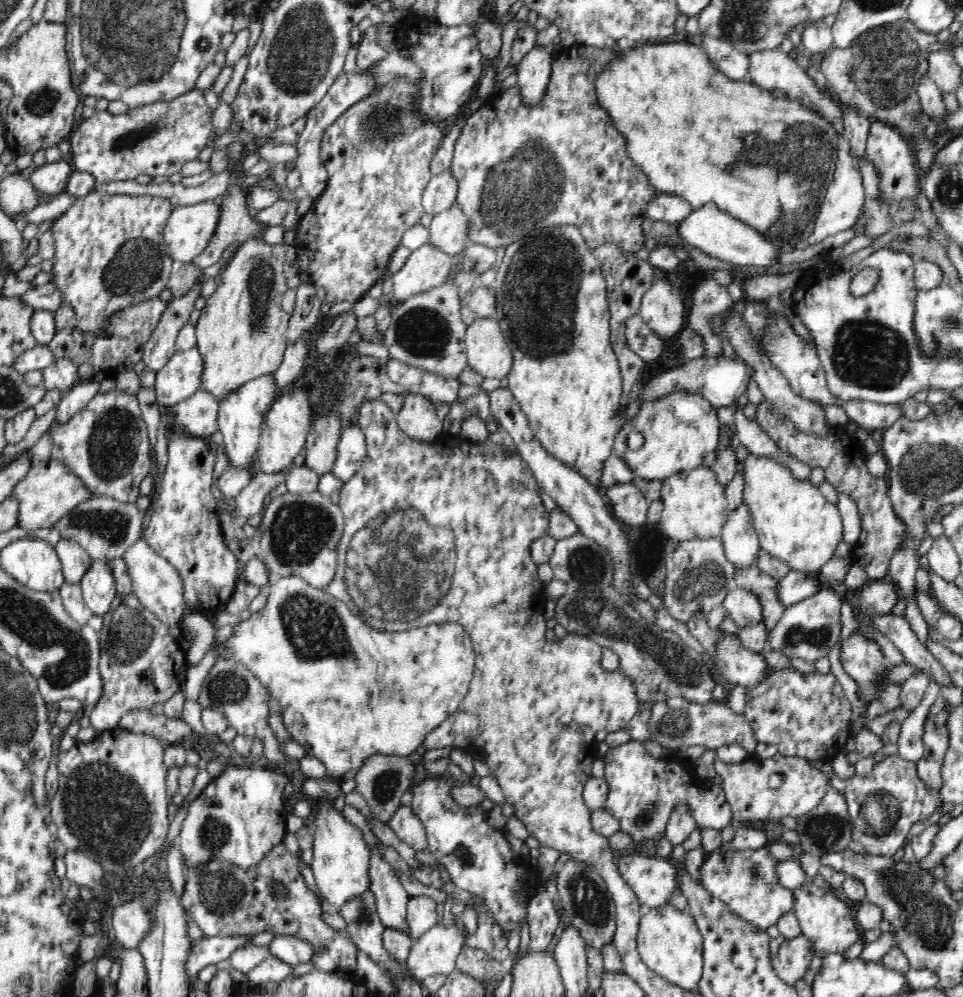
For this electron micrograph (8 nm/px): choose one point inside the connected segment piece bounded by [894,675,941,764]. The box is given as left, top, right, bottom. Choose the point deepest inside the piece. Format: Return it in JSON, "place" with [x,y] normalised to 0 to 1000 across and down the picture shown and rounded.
{"place":[945,748]}

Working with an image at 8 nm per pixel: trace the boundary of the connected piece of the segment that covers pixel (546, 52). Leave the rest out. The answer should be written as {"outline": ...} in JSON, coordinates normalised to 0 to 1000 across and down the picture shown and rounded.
{"outline":[[[556,44],[536,68],[541,101],[550,108],[559,106],[563,96],[567,96],[567,84],[573,76],[574,52],[570,47]]]}

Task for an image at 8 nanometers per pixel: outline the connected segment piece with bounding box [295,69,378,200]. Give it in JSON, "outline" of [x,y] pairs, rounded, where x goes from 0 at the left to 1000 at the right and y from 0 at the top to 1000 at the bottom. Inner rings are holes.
{"outline":[[[376,71],[371,74],[366,72],[353,74],[344,84],[341,92],[334,97],[332,103],[323,108],[318,114],[318,124],[316,130],[308,138],[308,161],[306,170],[310,173],[313,179],[313,188],[309,191],[310,197],[322,197],[326,201],[333,197],[339,189],[341,181],[340,171],[336,166],[332,154],[332,142],[336,136],[337,130],[356,113],[361,110],[368,103],[379,99],[390,87],[393,82],[387,79],[383,72]]]}

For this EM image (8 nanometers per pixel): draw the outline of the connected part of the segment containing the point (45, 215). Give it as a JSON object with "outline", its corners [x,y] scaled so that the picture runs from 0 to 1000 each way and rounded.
{"outline":[[[71,194],[60,195],[51,200],[47,200],[42,206],[38,206],[35,211],[29,214],[20,214],[17,218],[10,218],[12,223],[19,227],[21,232],[24,232],[28,223],[36,226],[42,226],[48,222],[56,223],[71,209],[74,209],[79,203],[77,197]]]}

